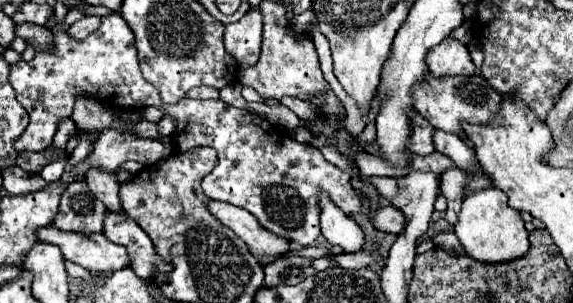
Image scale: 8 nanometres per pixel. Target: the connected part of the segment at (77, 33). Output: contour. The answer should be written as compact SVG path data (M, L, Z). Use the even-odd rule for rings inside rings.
M84 16L82 20L74 22L74 24L68 28L68 34L70 34L72 38L82 40L82 38L86 38L88 34L92 34L92 32L100 26L100 22L102 22L100 16Z

